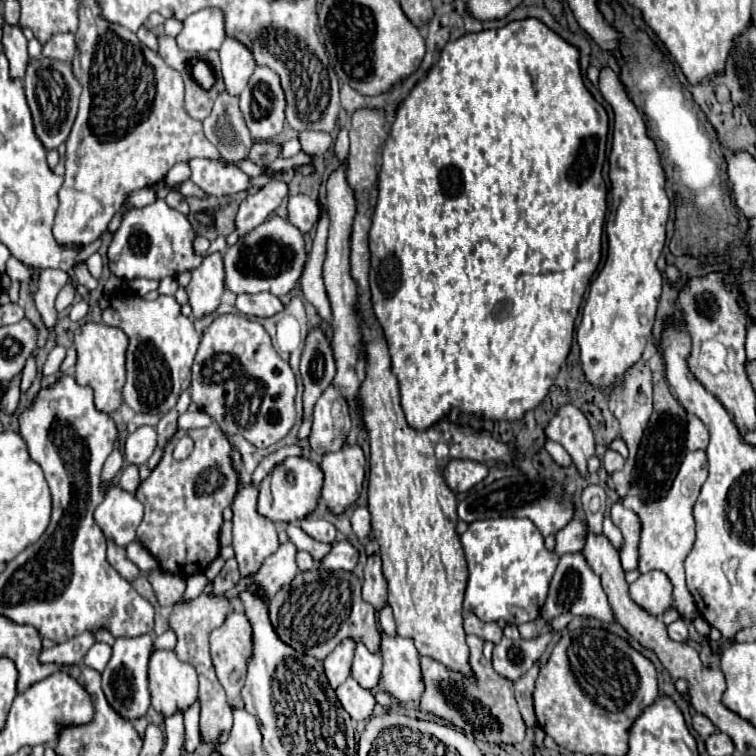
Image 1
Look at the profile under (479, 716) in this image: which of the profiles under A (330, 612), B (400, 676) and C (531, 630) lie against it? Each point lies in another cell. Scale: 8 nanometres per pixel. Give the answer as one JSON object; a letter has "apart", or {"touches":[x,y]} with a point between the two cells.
{"A":"apart","B":{"touches":[422,679]},"C":"apart"}

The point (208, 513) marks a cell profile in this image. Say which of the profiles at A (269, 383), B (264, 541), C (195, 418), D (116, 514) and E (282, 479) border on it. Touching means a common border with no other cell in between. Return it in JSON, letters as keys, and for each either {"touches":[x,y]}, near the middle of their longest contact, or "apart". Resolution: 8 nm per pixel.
{"A":{"touches":[220,427]},"B":{"touches":[237,477]},"C":{"touches":[196,428]},"D":{"touches":[141,518]},"E":"apart"}

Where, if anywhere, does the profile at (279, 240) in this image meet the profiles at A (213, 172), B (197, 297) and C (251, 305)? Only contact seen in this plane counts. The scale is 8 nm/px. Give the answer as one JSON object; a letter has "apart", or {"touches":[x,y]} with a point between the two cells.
{"A":"apart","B":{"touches":[224,272]},"C":{"touches":[259,292]}}

